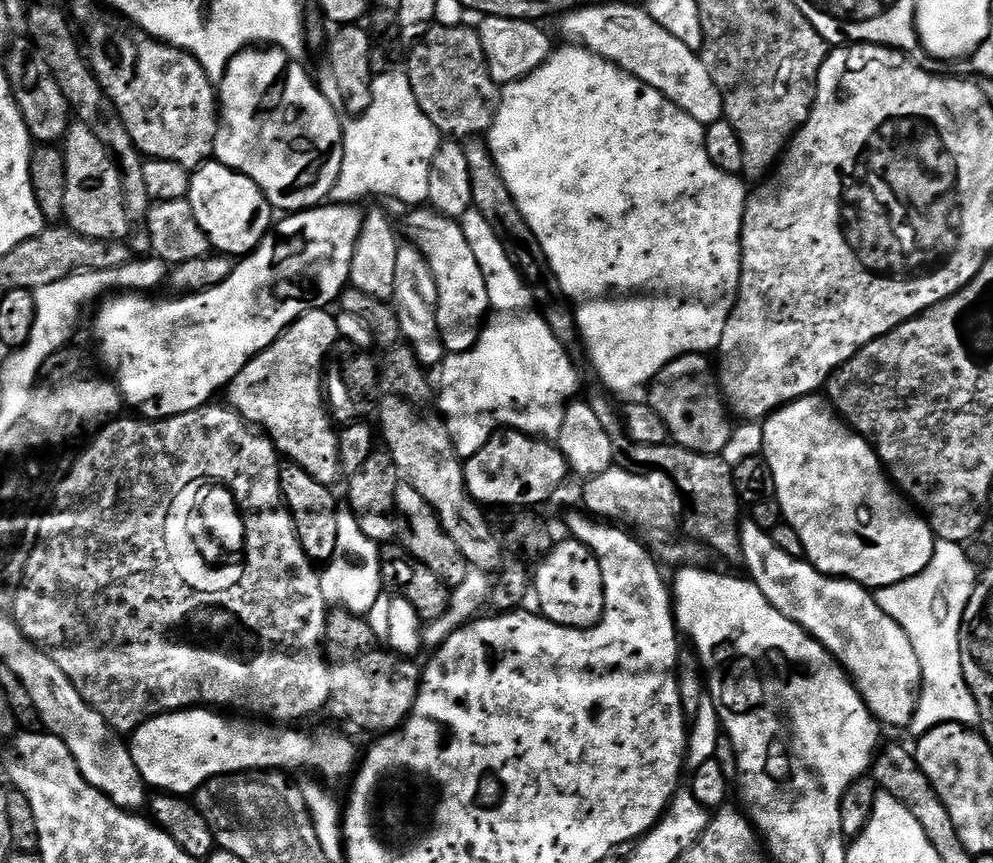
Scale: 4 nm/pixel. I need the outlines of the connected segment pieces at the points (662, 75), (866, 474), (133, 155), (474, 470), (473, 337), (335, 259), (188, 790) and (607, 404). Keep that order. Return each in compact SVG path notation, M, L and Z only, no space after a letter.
M632 4L588 6L578 7L559 17L560 32L565 41L598 53L634 78L646 82L646 86L658 90L667 100L674 102L674 106L690 114L694 122L707 126L724 119L724 93L714 86L714 78L710 78L710 70L706 70L700 61L699 52L678 42L674 34L666 34L666 30L662 30L643 7L635 8Z
M813 394L803 396L801 400L796 400L793 404L785 404L784 407L777 408L762 424L764 429L762 455L764 461L770 466L770 474L774 474L774 486L776 487L774 499L782 506L783 523L794 526L798 538L802 538L802 546L808 563L813 564L819 572L824 572L827 576L839 576L842 580L853 580L855 584L861 584L863 588L869 590L894 586L906 578L914 578L922 570L926 570L934 554L937 539L932 535L932 527L929 526L923 515L914 511L913 505L894 487L884 465L880 463L878 454L868 445L868 441L863 440L854 429L844 423L827 399L819 400L820 398L819 395Z
M38 4L31 8L26 22L29 32L27 35L32 43L39 48L45 62L50 66L53 77L58 82L63 96L68 99L71 111L75 113L77 121L86 124L90 130L94 130L94 136L112 153L117 168L120 169L125 209L147 209L150 201L146 194L146 181L142 178L144 158L134 146L133 139L130 138L129 131L126 130L120 115L117 114L116 107L102 90L101 84L97 82L91 65L87 62L81 45L79 48L70 28L72 24L69 17L52 6Z
M502 428L496 432L478 450L478 454L467 457L463 461L465 482L469 494L477 504L487 506L492 510L536 510L539 504L544 504L564 484L564 479L570 476L570 469L566 458L559 447L551 439L539 436L527 436L517 428Z
M424 210L409 211L412 213L408 216L407 243L424 255L438 286L436 313L445 353L465 352L478 342L480 329L490 312L486 278L482 278L482 270L459 223L435 210L420 211Z
M325 203L323 206L307 208L304 211L293 212L280 218L284 220L277 219L274 227L264 236L264 241L233 267L230 278L226 278L226 282L222 282L205 292L180 294L172 298L176 300L151 300L152 296L148 294L109 295L95 309L95 312L97 312L96 317L92 320L92 336L96 339L97 350L104 355L105 366L112 371L110 376L117 390L120 391L121 401L127 407L129 404L136 411L133 413L139 414L146 420L165 420L171 416L186 414L190 410L198 410L199 408L205 407L209 401L216 398L219 392L221 395L227 389L228 385L232 383L232 379L255 356L262 354L262 350L269 348L298 317L307 312L314 311L315 308L327 309L329 306L335 305L339 301L340 295L344 293L345 288L349 287L350 284L350 262L354 262L354 246L358 242L358 234L364 229L365 213L363 211L359 212L360 210L359 207L351 204Z
M201 706L183 712L165 712L147 720L130 736L134 766L138 766L140 779L149 789L188 798L207 780L218 776L310 768L328 781L351 777L358 767L355 742L340 732L307 736L304 732L295 732L292 726L273 726L252 718L227 720L224 716L227 715Z
M607 395L591 397L590 403L594 410L594 415L598 418L598 422L602 422L602 430L606 430L606 434L610 434L610 442L614 446L613 465L627 472L639 470L641 472L665 472L672 481L676 483L676 488L679 490L681 496L686 501L686 511L682 517L682 528L691 539L695 540L697 544L704 545L709 553L721 556L724 560L740 560L740 526L742 523L742 505L738 494L734 490L734 478L732 477L733 467L728 465L723 460L722 456L707 456L706 454L698 454L691 452L685 448L680 448L674 443L663 444L662 446L642 446L636 444L624 432L624 426L620 422L617 409L612 409L613 401Z

